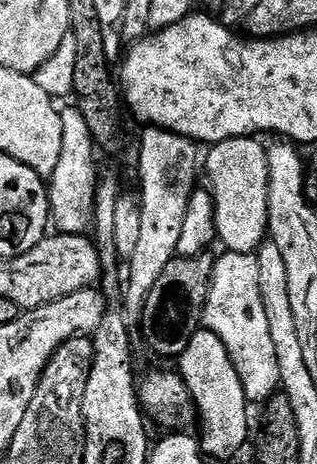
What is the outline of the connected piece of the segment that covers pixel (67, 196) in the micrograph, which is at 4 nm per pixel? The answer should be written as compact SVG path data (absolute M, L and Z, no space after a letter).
M70 108L63 109L61 115L64 144L60 152L60 164L56 166L48 180L50 212L53 225L61 233L80 234L89 231L94 222L94 197L97 192L100 162L94 159L94 154L96 155L94 138L82 113L76 108Z

